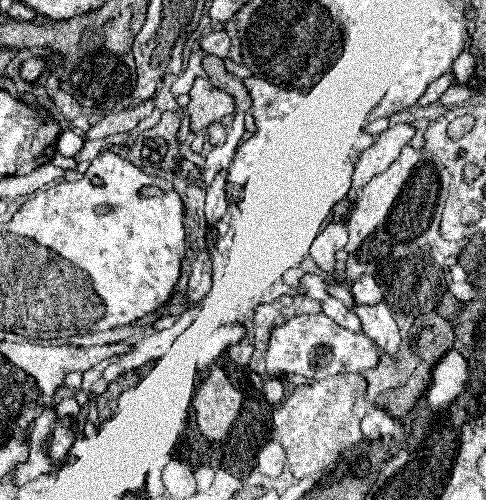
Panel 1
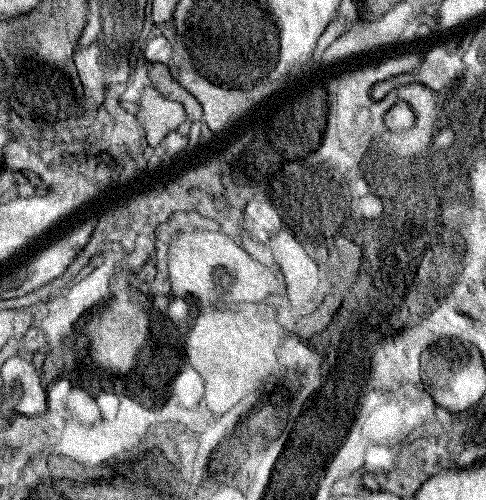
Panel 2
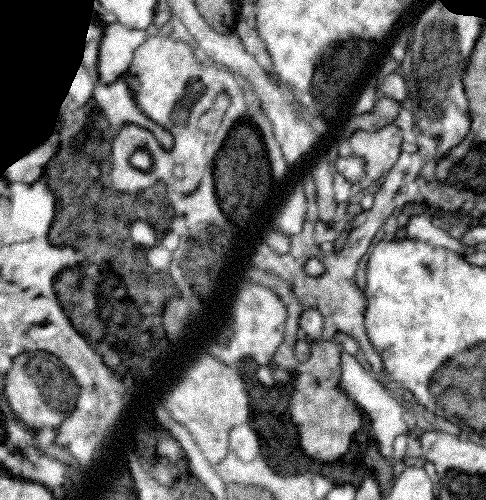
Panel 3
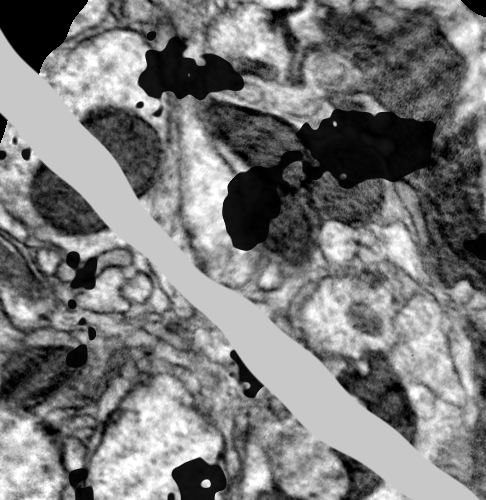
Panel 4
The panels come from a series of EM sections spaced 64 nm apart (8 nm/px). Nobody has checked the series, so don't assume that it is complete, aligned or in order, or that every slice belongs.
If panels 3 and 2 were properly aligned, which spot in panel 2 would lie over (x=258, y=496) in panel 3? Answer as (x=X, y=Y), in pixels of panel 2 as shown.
(x=168, y=437)

